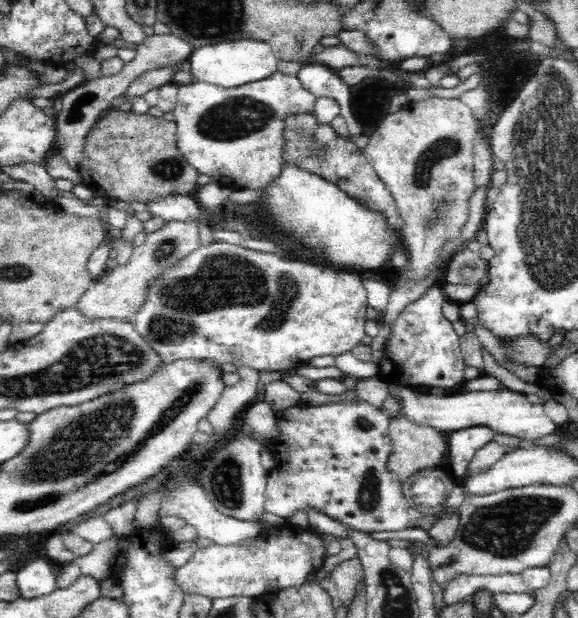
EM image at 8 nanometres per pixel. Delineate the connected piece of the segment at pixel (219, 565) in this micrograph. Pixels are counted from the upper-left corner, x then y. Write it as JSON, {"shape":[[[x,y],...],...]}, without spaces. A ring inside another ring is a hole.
{"shape":[[[285,521],[235,546],[213,544],[199,548],[174,572],[174,581],[183,594],[195,594],[209,600],[231,596],[257,598],[267,587],[282,590],[300,586],[309,574],[320,570],[327,557],[323,545],[323,539],[310,526],[296,526]]]}

